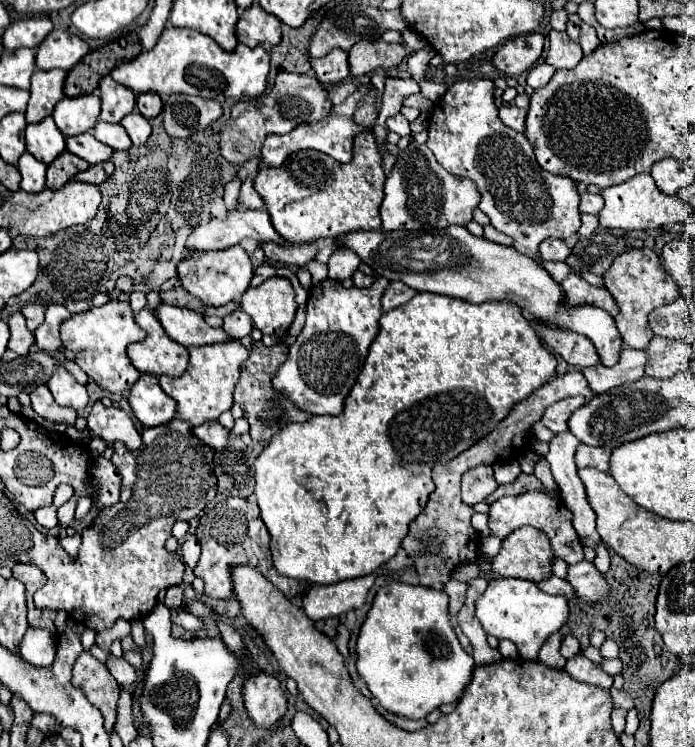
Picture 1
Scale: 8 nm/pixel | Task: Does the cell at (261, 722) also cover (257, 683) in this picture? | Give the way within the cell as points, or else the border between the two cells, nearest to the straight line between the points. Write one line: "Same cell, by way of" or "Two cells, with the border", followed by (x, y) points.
Same cell, by way of (254, 702)

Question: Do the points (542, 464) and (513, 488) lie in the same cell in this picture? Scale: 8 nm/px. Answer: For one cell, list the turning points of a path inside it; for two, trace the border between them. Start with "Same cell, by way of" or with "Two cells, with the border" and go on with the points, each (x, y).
Two cells, with the border (534, 473), (536, 475), (536, 478), (538, 478), (538, 480), (540, 480), (540, 482), (542, 482), (542, 484), (545, 486), (546, 491)

